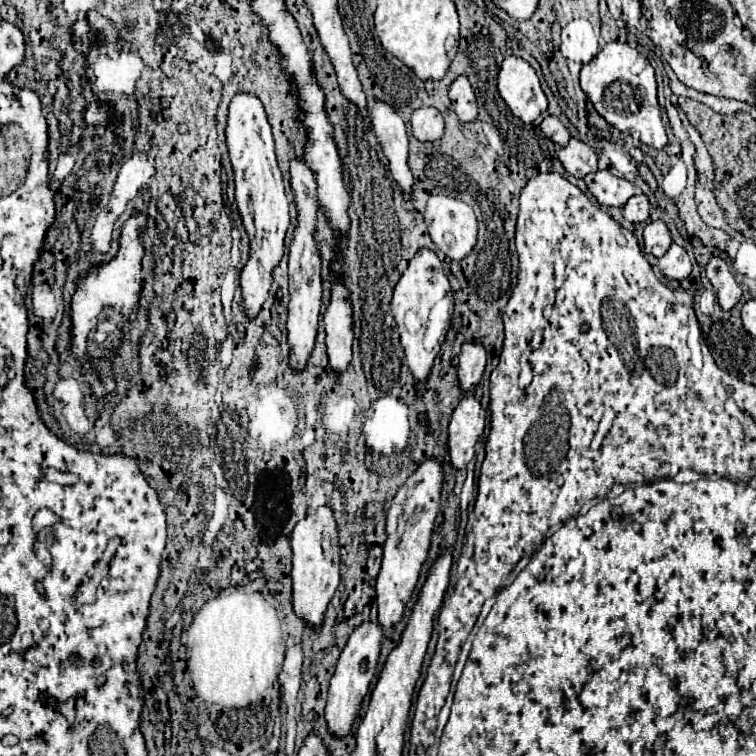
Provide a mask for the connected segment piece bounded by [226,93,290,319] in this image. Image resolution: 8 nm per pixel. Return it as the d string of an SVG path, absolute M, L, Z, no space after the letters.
M238 93L234 95L228 109L226 145L234 169L236 183L236 205L250 241L250 253L246 265L240 269L240 291L242 307L248 319L256 319L272 285L272 271L284 255L284 237L290 227L290 209L284 193L282 173L276 163L272 129L266 119L262 101L256 95Z

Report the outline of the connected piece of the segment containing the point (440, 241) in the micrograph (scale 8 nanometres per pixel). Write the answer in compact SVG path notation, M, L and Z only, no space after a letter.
M446 195L428 199L424 219L434 245L452 261L462 261L476 245L478 223L470 205Z

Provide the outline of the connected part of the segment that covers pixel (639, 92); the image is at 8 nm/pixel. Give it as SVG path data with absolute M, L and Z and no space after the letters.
M620 41L608 43L590 63L582 67L580 85L608 125L616 129L636 131L630 135L646 143L648 147L662 149L666 145L666 129L662 125L660 107L656 99L654 69L650 61L638 53L638 49Z

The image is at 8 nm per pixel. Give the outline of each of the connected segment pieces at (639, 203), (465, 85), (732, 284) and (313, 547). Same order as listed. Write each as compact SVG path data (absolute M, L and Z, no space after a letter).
M644 193L634 195L628 199L628 203L622 207L624 209L624 219L630 223L642 223L648 219L648 211L650 211L650 203L648 197Z
M456 77L450 85L450 91L448 91L448 97L452 101L452 107L458 115L460 121L468 123L468 121L474 121L476 115L478 115L478 105L476 105L476 95L470 87L470 81L466 77Z
M714 257L708 265L706 265L706 277L712 283L714 291L716 291L716 299L718 305L724 311L730 311L742 297L740 285L736 283L734 275L730 273L726 261L722 261L720 257Z
M330 507L310 509L306 519L298 521L296 529L290 535L292 541L292 607L296 617L300 617L310 629L318 629L324 621L326 607L340 583L338 571L338 533L336 521Z

